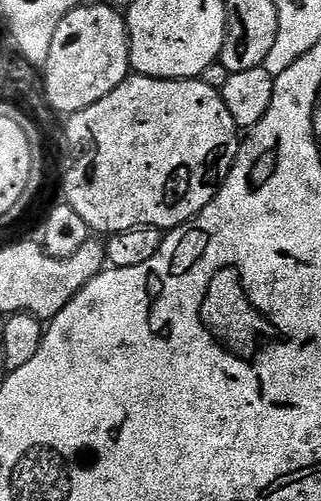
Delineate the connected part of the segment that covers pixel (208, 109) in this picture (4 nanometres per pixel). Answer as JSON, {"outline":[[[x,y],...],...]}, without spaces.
{"outline":[[[130,74],[118,88],[111,90],[111,94],[107,94],[107,98],[99,98],[99,102],[87,106],[87,110],[72,113],[68,120],[69,144],[71,147],[77,148],[77,157],[74,158],[73,165],[70,166],[69,173],[65,176],[63,200],[64,203],[74,208],[94,233],[112,234],[132,228],[160,228],[162,230],[178,228],[180,224],[189,221],[192,216],[198,216],[203,210],[203,206],[207,206],[207,202],[211,202],[211,198],[215,198],[215,194],[221,188],[227,174],[233,169],[237,152],[241,149],[242,137],[239,135],[237,123],[235,118],[231,118],[231,113],[228,112],[220,91],[207,86],[199,78],[195,80],[156,80],[150,76]]]}

